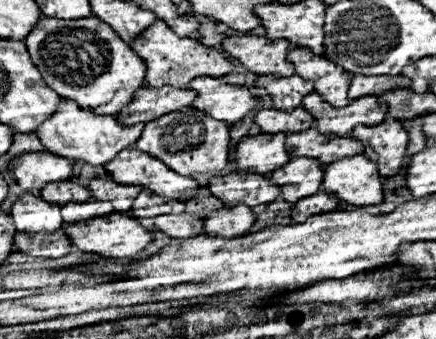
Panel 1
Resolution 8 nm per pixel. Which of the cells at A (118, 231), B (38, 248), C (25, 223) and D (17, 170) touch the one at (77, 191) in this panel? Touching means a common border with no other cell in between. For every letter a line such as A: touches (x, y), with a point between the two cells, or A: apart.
A: apart
B: apart
C: touches (48, 201)
D: touches (54, 181)

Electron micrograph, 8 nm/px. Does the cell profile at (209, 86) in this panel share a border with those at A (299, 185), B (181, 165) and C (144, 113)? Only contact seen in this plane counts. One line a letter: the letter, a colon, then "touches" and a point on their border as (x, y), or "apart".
A: apart
B: touches (198, 109)
C: touches (196, 94)

